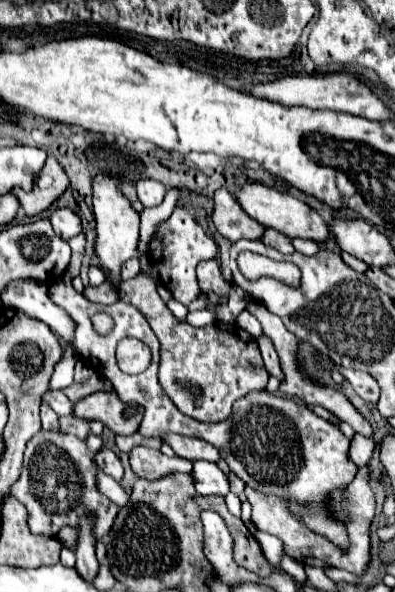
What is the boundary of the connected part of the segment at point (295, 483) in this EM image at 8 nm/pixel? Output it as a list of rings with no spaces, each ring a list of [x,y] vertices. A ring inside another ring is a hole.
[[[69,275],[49,285],[49,297],[77,323],[77,329],[71,339],[71,347],[77,351],[77,355],[87,363],[91,363],[95,371],[99,371],[105,379],[113,383],[113,389],[117,391],[121,401],[125,403],[135,401],[145,407],[145,415],[139,425],[139,435],[161,439],[167,433],[177,433],[177,435],[203,439],[215,445],[221,451],[221,457],[229,463],[231,471],[235,471],[245,481],[245,485],[261,493],[273,493],[291,499],[291,511],[299,513],[307,521],[309,529],[329,537],[341,549],[347,549],[349,543],[343,525],[333,521],[331,515],[319,513],[317,509],[319,505],[325,505],[327,495],[331,491],[343,489],[357,475],[357,465],[349,457],[349,439],[341,433],[337,425],[317,417],[307,405],[299,405],[295,399],[283,399],[267,391],[249,393],[243,399],[235,401],[231,417],[227,417],[221,423],[195,421],[183,415],[161,389],[157,381],[159,341],[153,329],[149,327],[149,321],[137,307],[121,299],[115,301],[113,305],[93,303],[83,293],[77,293],[73,289]],[[97,311],[109,313],[115,321],[115,327],[107,337],[101,337],[93,331],[91,317]],[[125,337],[137,337],[147,347],[151,347],[151,355],[153,355],[151,367],[141,375],[127,375],[117,365],[116,348],[119,341]]]

